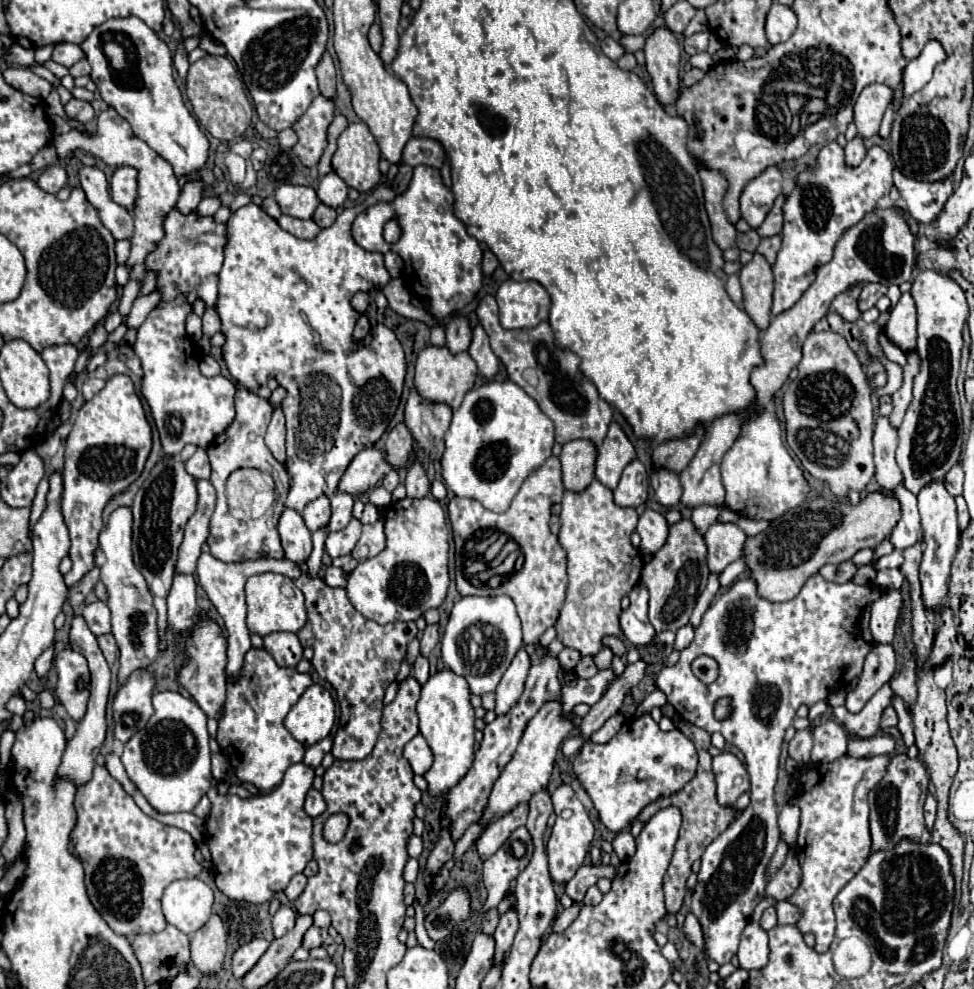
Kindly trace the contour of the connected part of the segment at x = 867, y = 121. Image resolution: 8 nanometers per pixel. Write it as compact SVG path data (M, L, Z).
M869 84L855 102L855 124L857 132L865 138L879 132L883 112L891 102L893 90L885 84Z

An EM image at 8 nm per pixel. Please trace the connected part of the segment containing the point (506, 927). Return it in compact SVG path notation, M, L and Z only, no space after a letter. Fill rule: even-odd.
M509 908L509 910L501 916L499 926L497 926L495 934L493 934L493 938L495 938L495 948L497 948L497 952L495 952L495 960L493 960L495 964L501 962L503 956L505 956L505 952L511 948L513 938L515 938L515 934L517 934L517 928L519 928L517 908Z

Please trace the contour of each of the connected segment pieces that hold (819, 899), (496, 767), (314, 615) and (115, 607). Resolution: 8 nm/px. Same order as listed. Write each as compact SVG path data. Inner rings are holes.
M845 754L827 764L825 770L809 768L807 782L801 784L799 794L793 798L793 802L801 806L797 856L803 876L789 902L803 910L803 918L797 922L797 928L803 934L815 934L817 952L827 952L835 936L833 898L861 870L861 864L865 864L871 852L867 794L869 786L875 786L885 774L885 760L889 760L889 756L851 758Z
M539 646L533 654L531 654L531 668L529 668L529 676L527 676L527 682L525 682L525 690L519 698L519 702L507 712L507 714L501 714L497 716L491 724L485 726L483 730L483 742L479 746L479 750L475 752L475 760L473 760L473 766L469 768L469 772L459 780L459 784L455 788L449 790L447 794L447 816L451 818L451 828L453 828L453 836L457 836L457 840L463 836L463 832L467 830L469 824L477 822L489 802L489 794L491 794L491 788L497 780L497 776L501 774L501 770L505 768L505 764L511 760L521 736L523 736L523 730L527 726L527 722L539 712L541 704L549 702L549 700L555 700L561 696L561 684L559 684L559 672L561 672L561 666L559 666L559 660L557 656L549 656L547 648L545 646Z
M301 564L303 576L295 580L295 586L305 596L305 608L307 608L307 624L297 632L301 642L311 642L313 654L313 668L321 678L325 678L337 692L337 702L341 708L339 716L339 728L335 732L335 742L331 754L339 760L363 760L371 754L379 730L381 730L381 710L383 710L383 694L385 688L395 680L399 672L399 664L407 652L407 644L411 638L417 636L415 622L393 622L393 624L377 624L373 620L367 620L353 608L343 588L329 588L321 578L309 578L307 576L307 564Z
M117 508L105 530L99 536L99 546L107 556L107 562L101 566L101 582L107 590L107 606L111 610L111 626L117 646L121 650L119 662L119 684L127 680L127 676L137 668L147 668L159 652L159 628L157 628L157 610L153 606L153 596L147 588L143 574L135 568L131 556L131 524L133 516L129 508Z

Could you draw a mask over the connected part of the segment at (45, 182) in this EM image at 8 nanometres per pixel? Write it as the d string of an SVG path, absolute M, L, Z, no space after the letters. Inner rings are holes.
M47 166L37 178L37 186L49 194L57 194L63 186L67 186L67 174L61 166Z

